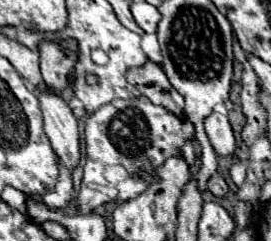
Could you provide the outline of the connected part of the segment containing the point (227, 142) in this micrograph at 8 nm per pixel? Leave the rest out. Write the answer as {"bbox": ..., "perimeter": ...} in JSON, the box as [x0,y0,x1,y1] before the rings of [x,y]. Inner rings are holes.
{"bbox":[205,113,237,157],"perimeter":[[[211,113],[205,119],[205,131],[207,131],[207,137],[219,157],[227,157],[227,155],[235,153],[237,143],[235,143],[235,135],[233,135],[227,115]]]}

